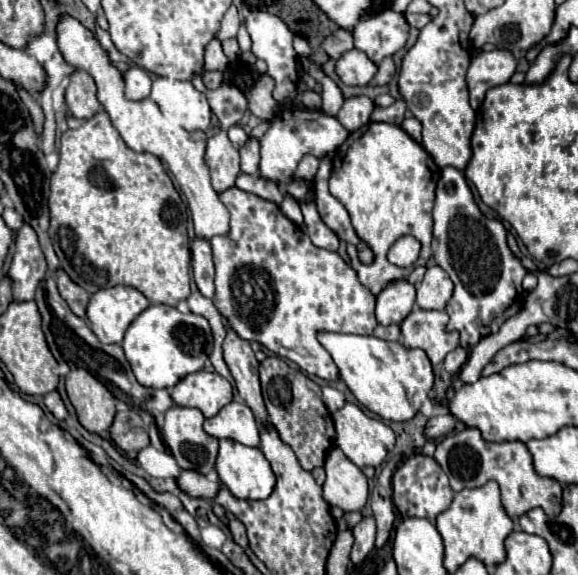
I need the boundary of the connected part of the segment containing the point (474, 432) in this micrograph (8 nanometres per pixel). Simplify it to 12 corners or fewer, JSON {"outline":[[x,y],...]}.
{"outline":[[466,427],[436,445],[454,491],[496,481],[520,517],[562,509],[562,485],[534,471],[522,441]]}

